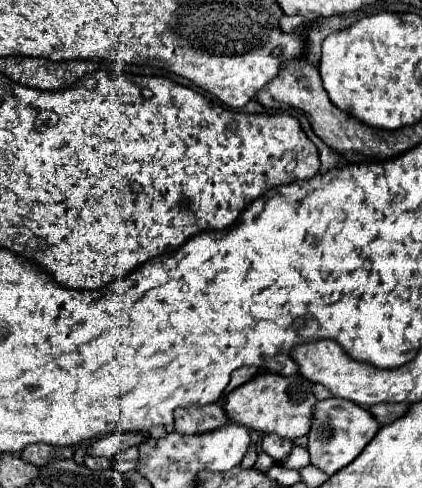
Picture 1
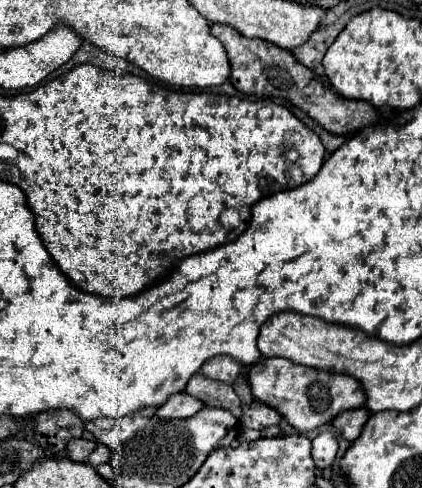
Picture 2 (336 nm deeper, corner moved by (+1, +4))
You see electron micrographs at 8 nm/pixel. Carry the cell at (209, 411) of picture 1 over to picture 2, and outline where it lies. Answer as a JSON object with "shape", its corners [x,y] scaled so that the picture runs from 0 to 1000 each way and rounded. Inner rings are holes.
{"shape":[[[467,764],[462,773],[453,773],[438,801],[448,809],[476,818],[491,834],[524,834],[524,838],[547,842],[557,859],[571,859],[571,850],[576,850],[566,814],[557,809],[552,793],[538,785],[524,785],[524,781],[500,781],[500,777],[481,773],[481,764]]]}

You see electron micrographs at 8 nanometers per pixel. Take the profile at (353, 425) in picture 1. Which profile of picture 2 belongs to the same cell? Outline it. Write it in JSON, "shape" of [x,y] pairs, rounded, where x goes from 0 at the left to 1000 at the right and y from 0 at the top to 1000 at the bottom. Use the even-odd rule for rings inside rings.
{"shape":[[[770,883],[761,891],[751,891],[742,900],[742,916],[737,916],[737,936],[746,945],[746,953],[756,961],[770,961],[770,957],[784,957],[794,932],[799,932],[799,895],[794,887],[784,883]]]}

